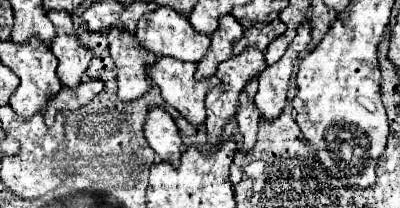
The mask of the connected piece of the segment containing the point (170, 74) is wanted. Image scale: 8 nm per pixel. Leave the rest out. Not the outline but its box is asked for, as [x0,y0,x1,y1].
[148,57,210,125]

